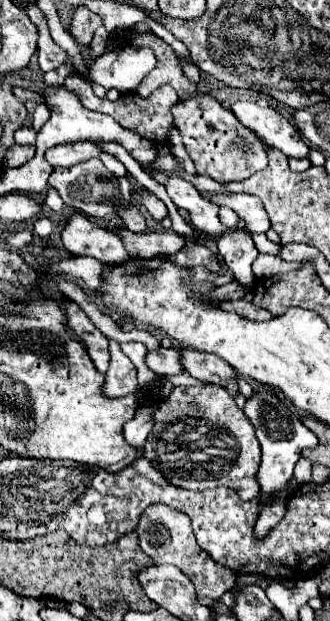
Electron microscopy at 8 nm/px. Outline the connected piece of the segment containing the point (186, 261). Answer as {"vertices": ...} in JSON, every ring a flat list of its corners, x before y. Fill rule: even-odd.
{"vertices":[[187,239,183,249,169,255,169,259,171,259,171,263,175,263,179,267,187,267,187,269,193,269,197,265,207,267,211,273,219,273,219,269,221,269,219,259,203,243,197,243,195,239]]}

